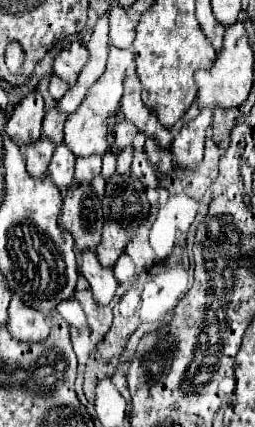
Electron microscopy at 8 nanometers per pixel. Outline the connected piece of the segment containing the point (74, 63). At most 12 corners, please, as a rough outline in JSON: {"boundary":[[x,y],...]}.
{"boundary":[[70,42],[54,58],[54,74],[76,84],[88,50]]}

